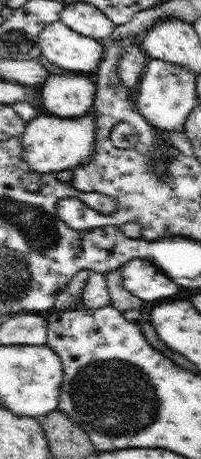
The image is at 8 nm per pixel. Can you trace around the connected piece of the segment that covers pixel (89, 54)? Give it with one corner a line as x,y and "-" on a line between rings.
60,20
39,33
39,44
41,54
49,62
75,73
94,72
105,54
100,41
71,30

